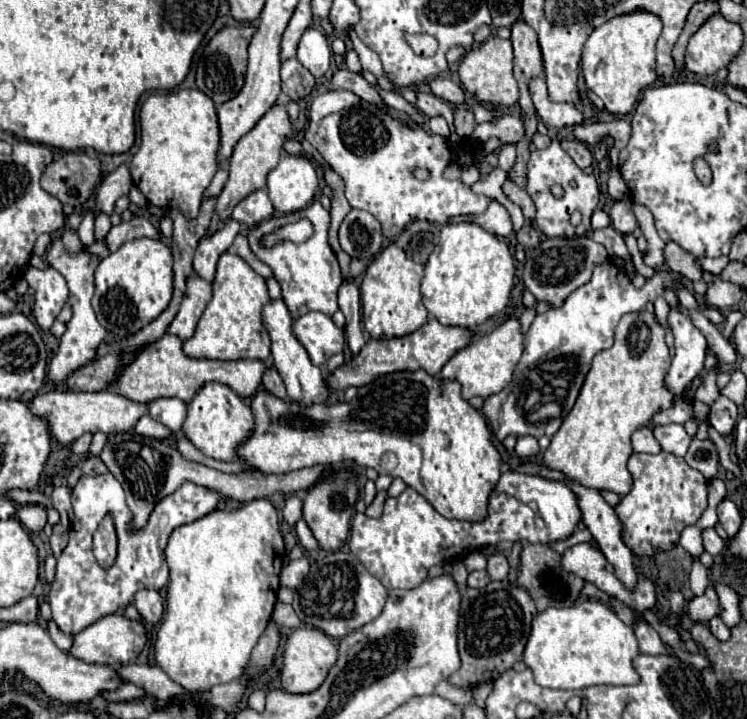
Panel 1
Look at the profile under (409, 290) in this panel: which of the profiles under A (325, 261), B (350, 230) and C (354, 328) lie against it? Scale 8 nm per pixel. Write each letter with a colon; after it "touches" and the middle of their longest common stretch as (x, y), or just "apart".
A: apart
B: touches (377, 253)
C: touches (360, 301)

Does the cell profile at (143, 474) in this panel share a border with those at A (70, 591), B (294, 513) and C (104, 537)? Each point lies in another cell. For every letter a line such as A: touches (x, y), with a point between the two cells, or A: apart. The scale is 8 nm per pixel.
A: touches (158, 500)
B: touches (294, 493)
C: apart

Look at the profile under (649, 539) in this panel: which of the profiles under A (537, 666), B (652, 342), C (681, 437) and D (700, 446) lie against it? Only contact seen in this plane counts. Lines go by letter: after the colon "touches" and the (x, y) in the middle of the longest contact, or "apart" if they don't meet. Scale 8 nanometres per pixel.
A: apart
B: touches (630, 474)
C: touches (672, 453)
D: touches (695, 469)

